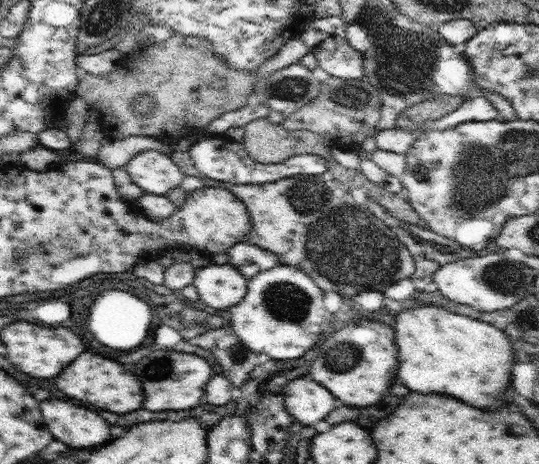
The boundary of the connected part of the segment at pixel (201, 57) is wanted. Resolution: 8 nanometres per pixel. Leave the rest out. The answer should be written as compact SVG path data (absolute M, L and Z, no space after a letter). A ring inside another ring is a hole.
M175 33L171 38L159 44L145 42L140 53L133 55L127 67L117 66L109 75L93 75L78 68L78 84L75 93L83 97L100 116L101 130L109 139L125 139L131 135L145 135L162 141L176 141L188 136L195 129L205 128L221 114L241 109L251 103L250 97L255 77L248 71L233 69L213 51L208 39L199 37L197 45L190 46L185 42L186 36ZM137 95L150 95L156 104L149 115L134 114L131 103Z

